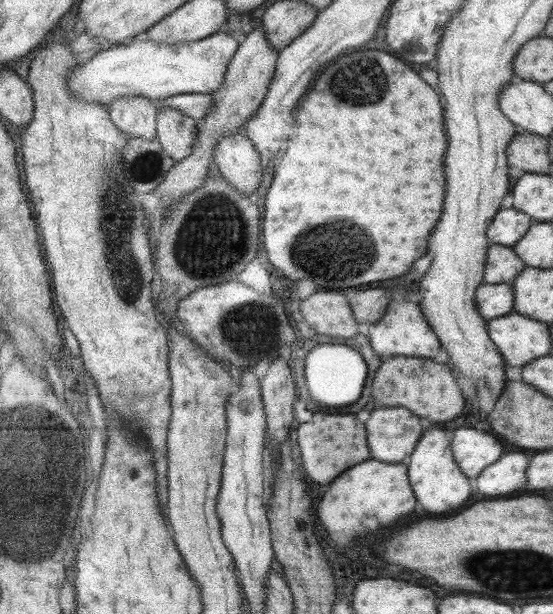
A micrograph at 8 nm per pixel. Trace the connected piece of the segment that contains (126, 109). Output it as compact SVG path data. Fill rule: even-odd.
M127 96L113 100L109 118L125 136L151 141L156 138L156 115L159 107L151 99Z

